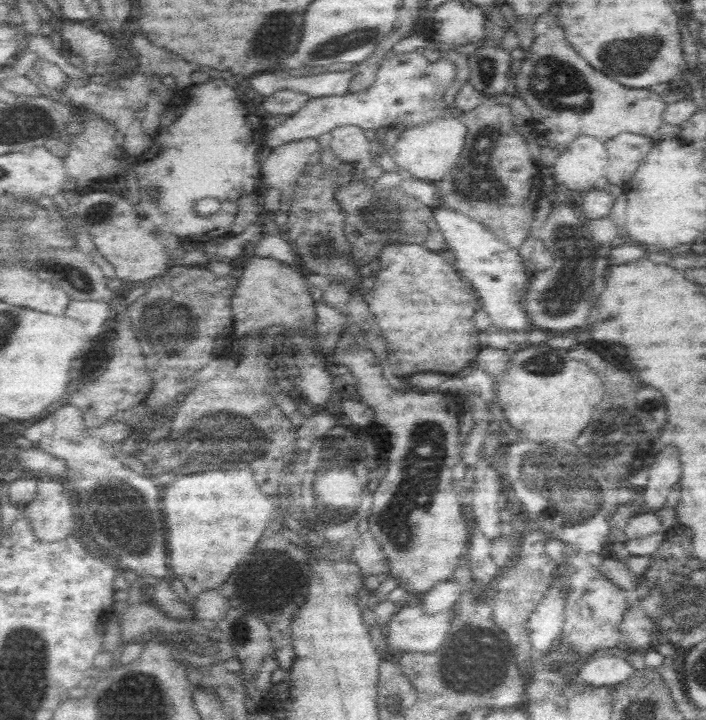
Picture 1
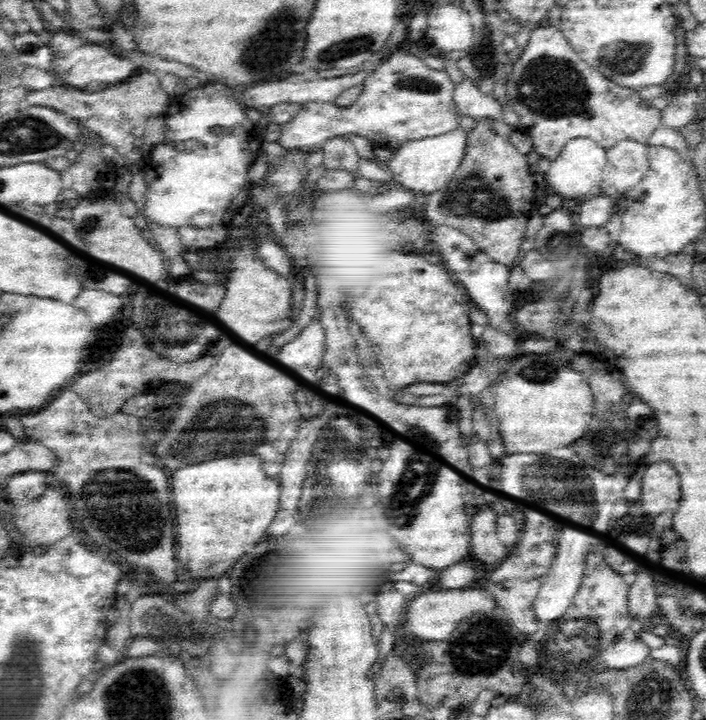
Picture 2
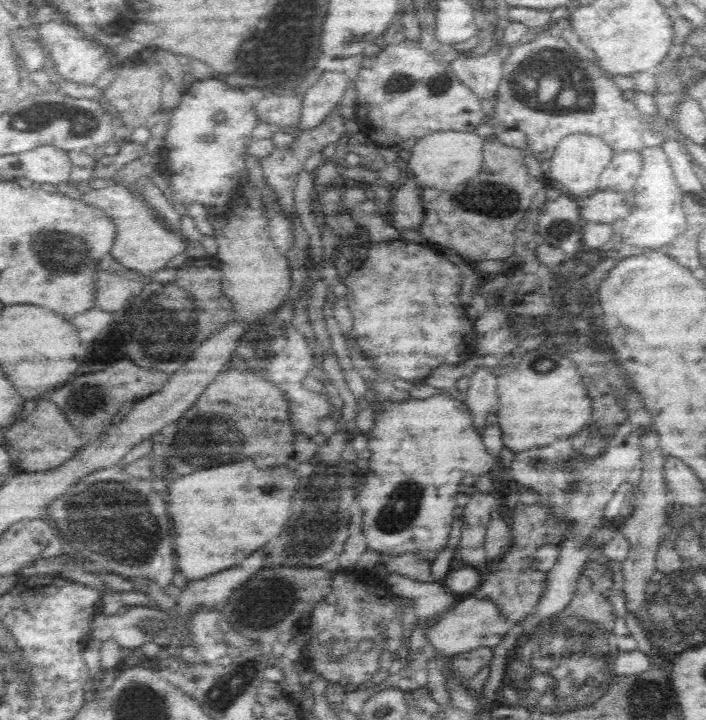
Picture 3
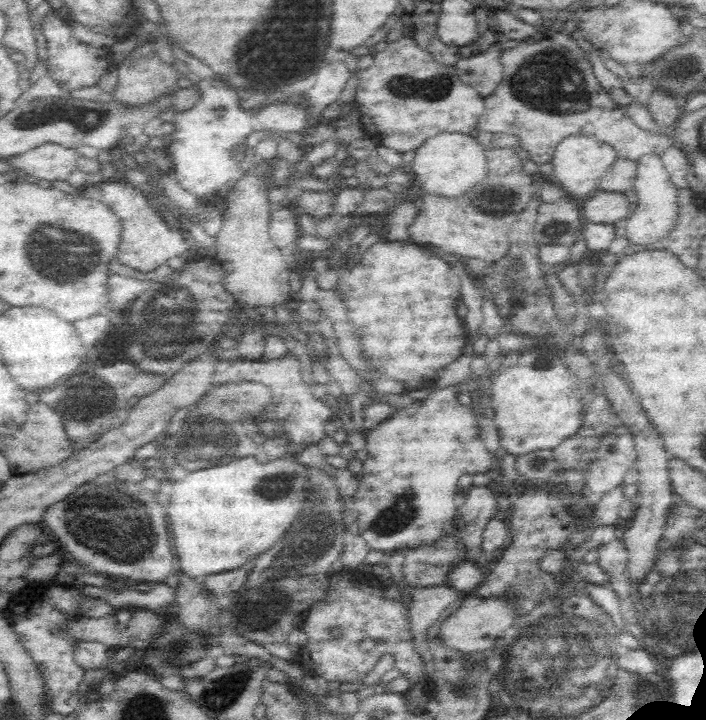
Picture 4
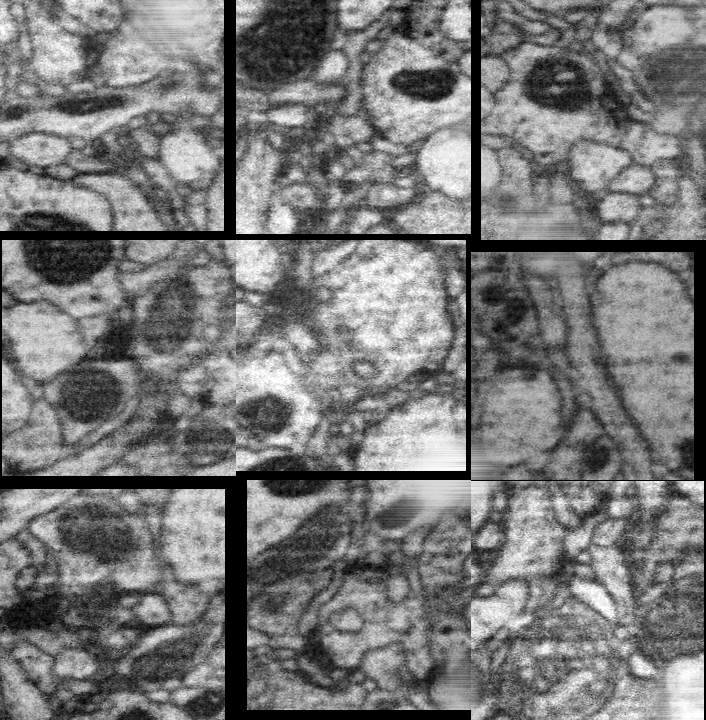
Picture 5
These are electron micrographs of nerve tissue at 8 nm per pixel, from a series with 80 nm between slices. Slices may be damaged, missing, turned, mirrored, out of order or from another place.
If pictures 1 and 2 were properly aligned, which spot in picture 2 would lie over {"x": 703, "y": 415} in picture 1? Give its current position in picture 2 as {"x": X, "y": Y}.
{"x": 699, "y": 423}

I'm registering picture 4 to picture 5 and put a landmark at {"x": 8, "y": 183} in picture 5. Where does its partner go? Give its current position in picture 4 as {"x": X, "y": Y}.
{"x": 20, "y": 192}

